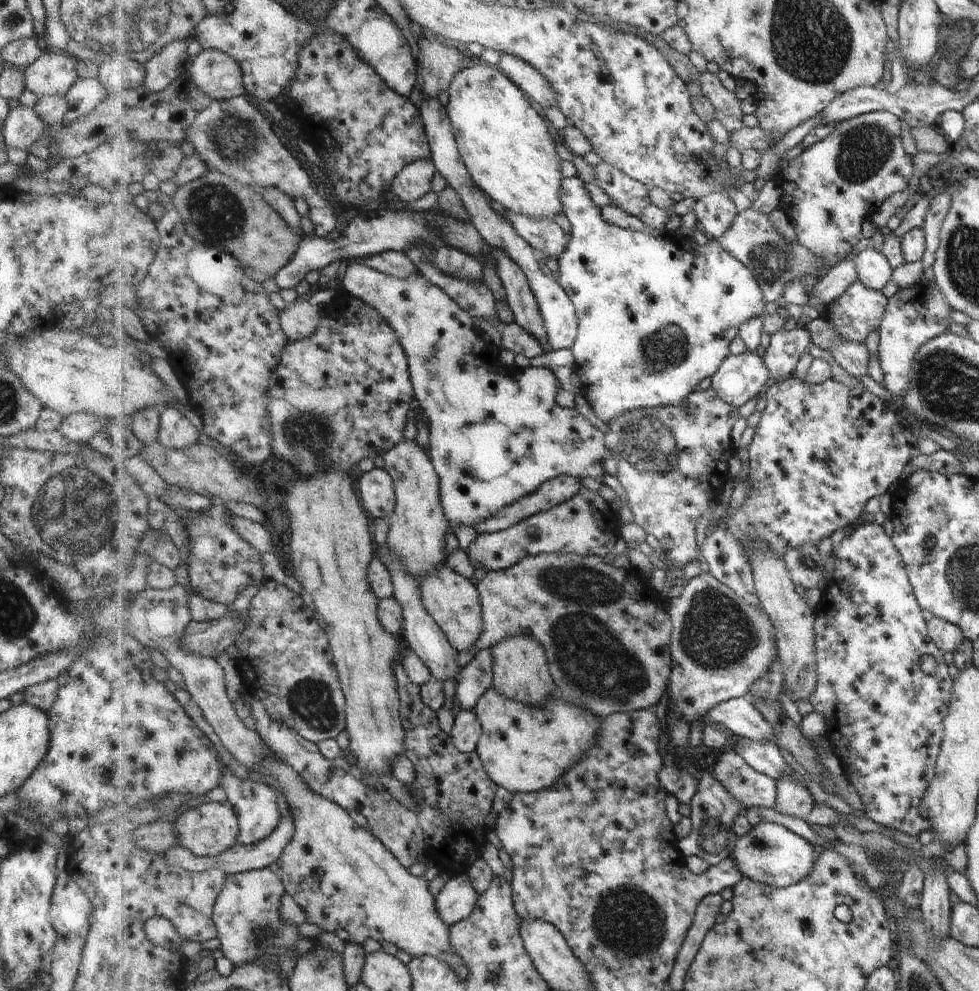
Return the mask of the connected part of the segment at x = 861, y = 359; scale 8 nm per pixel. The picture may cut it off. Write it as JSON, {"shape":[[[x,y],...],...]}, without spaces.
{"shape":[[[821,316],[805,325],[813,344],[828,350],[836,362],[854,376],[869,374],[869,350],[865,342],[857,342],[842,337],[842,334]]]}

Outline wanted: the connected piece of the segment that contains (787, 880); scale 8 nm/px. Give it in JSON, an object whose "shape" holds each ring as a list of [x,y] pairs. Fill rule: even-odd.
{"shape":[[[764,820],[745,833],[745,836],[738,837],[730,858],[745,877],[761,884],[787,888],[806,879],[817,866],[819,854],[815,853],[811,845],[791,829]]]}

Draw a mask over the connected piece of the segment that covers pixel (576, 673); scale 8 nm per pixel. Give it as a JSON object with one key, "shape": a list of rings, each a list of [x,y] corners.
{"shape":[[[568,552],[545,553],[525,557],[515,564],[515,566],[505,570],[488,571],[477,585],[480,595],[482,596],[481,601],[484,616],[483,634],[481,634],[477,646],[473,646],[469,652],[459,652],[457,660],[459,660],[461,667],[464,667],[481,649],[489,649],[494,647],[497,643],[506,641],[511,637],[529,635],[530,637],[535,637],[546,648],[546,657],[549,660],[550,671],[554,677],[557,692],[560,694],[560,697],[565,701],[569,701],[572,705],[578,705],[581,706],[581,709],[587,709],[598,717],[604,719],[615,713],[635,712],[643,709],[652,710],[661,702],[661,698],[663,698],[665,694],[668,694],[668,685],[670,684],[670,676],[672,668],[674,667],[674,659],[670,649],[670,642],[674,632],[671,615],[667,614],[667,612],[649,596],[649,592],[647,592],[647,588],[645,588],[645,582],[641,582],[637,576],[635,576],[635,584],[631,582],[629,570],[607,564],[607,562],[603,560],[603,557],[597,555],[583,556]]]}

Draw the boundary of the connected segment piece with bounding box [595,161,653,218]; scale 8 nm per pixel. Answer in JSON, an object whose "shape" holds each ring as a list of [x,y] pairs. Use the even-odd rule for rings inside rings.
{"shape":[[[601,161],[595,168],[598,184],[627,214],[640,218],[644,210],[647,210],[649,205],[653,205],[646,184],[627,176],[626,172],[605,161]]]}

